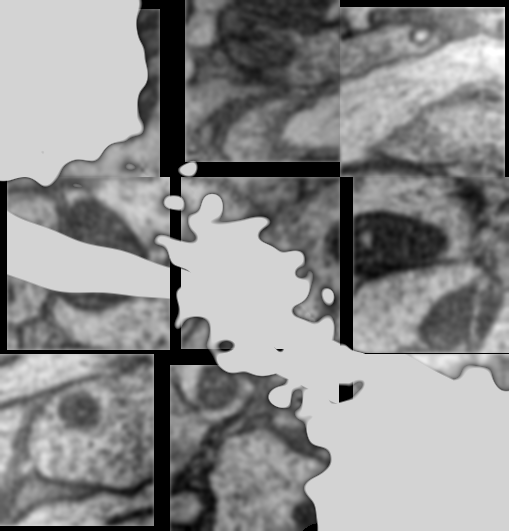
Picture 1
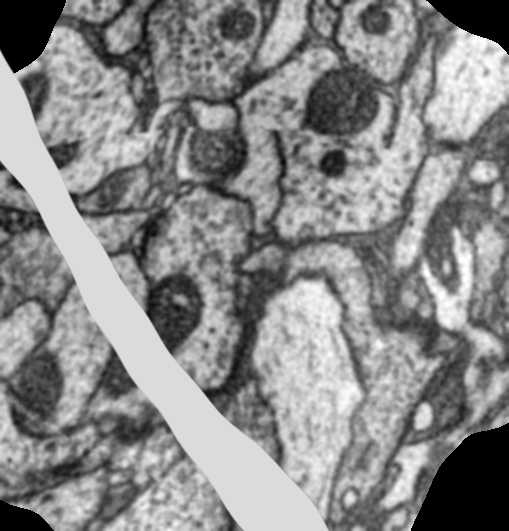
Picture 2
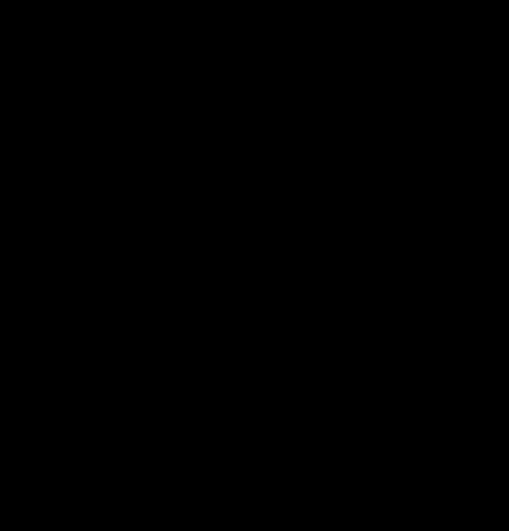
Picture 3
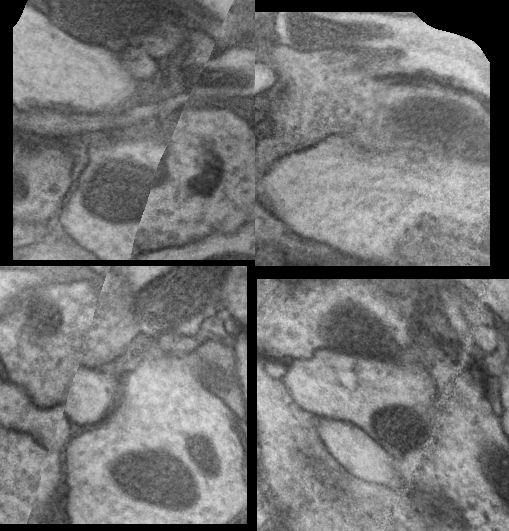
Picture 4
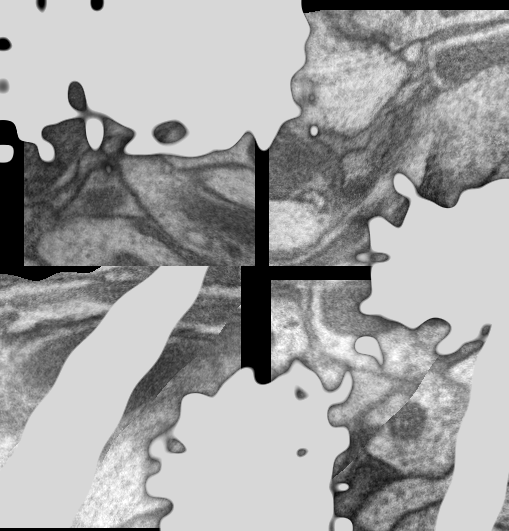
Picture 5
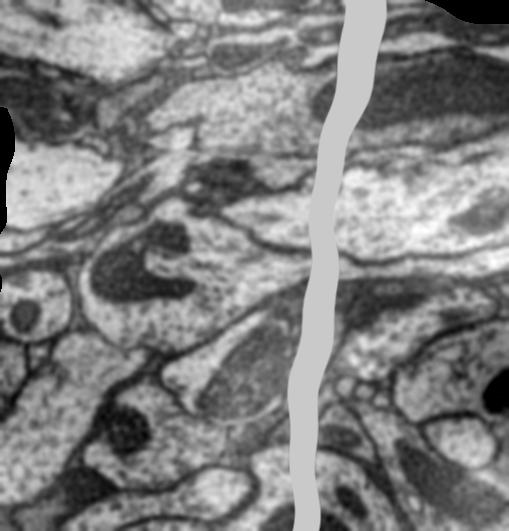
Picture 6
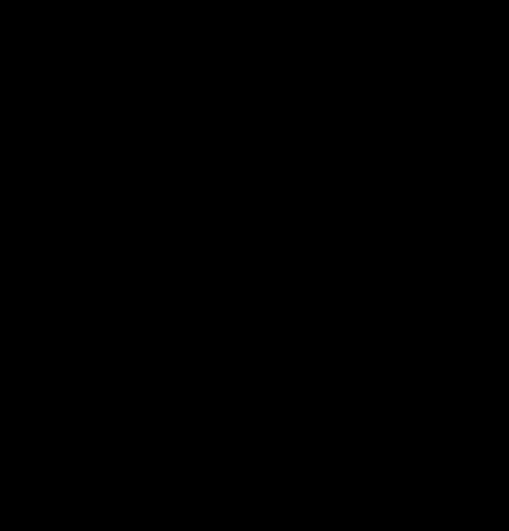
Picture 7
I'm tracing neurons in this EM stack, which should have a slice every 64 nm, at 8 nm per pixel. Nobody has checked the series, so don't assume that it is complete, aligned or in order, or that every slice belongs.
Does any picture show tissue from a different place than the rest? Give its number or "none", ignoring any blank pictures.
none

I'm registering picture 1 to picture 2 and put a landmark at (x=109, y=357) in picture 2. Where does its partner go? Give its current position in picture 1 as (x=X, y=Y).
(x=407, y=269)

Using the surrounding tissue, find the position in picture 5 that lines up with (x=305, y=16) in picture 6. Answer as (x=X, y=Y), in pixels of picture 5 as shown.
(x=20, y=284)

